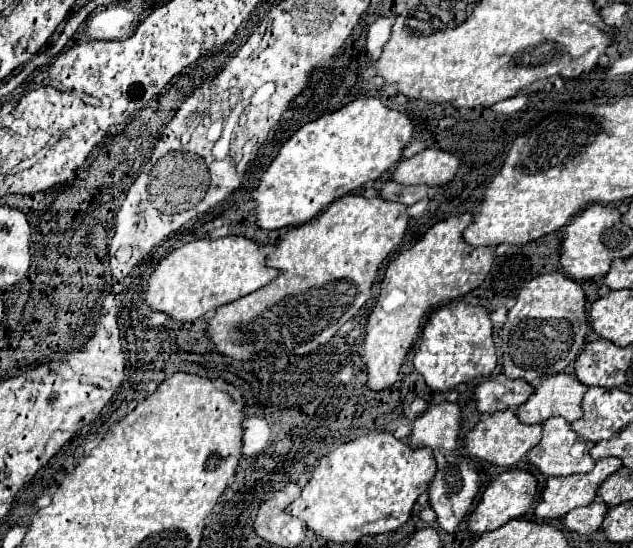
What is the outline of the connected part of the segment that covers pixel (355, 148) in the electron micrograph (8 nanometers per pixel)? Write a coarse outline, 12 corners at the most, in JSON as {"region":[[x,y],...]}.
{"region":[[358,97],[300,127],[258,189],[304,225],[400,159],[414,121]]}

